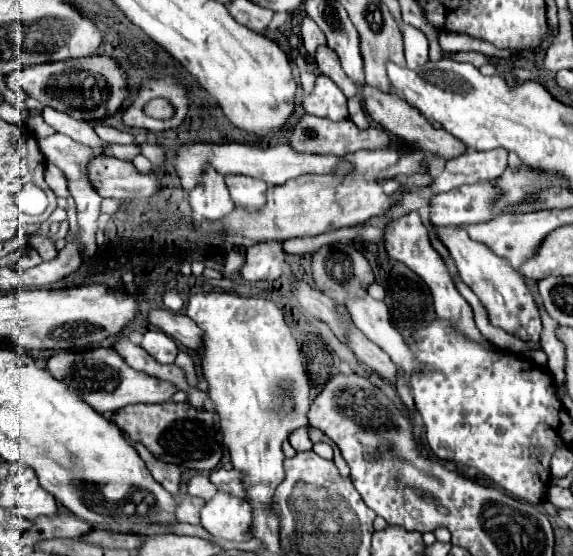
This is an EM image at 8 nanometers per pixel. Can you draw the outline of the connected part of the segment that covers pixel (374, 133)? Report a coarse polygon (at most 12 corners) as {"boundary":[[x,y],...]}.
{"boundary":[[302,116],[288,144],[296,152],[344,156],[384,148],[382,128]]}

